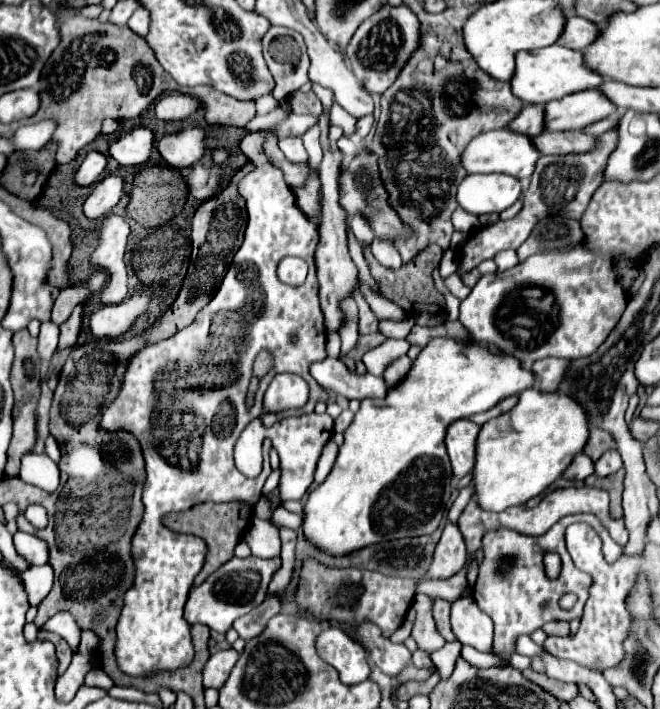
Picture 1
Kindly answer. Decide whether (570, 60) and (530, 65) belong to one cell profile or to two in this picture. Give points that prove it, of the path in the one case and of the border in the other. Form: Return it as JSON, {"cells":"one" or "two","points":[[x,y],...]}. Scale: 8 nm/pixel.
{"cells":"one","points":[[559,70]]}

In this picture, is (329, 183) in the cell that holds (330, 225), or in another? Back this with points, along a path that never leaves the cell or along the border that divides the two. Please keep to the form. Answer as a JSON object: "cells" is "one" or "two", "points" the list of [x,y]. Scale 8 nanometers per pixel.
{"cells":"one","points":[[330,204]]}

